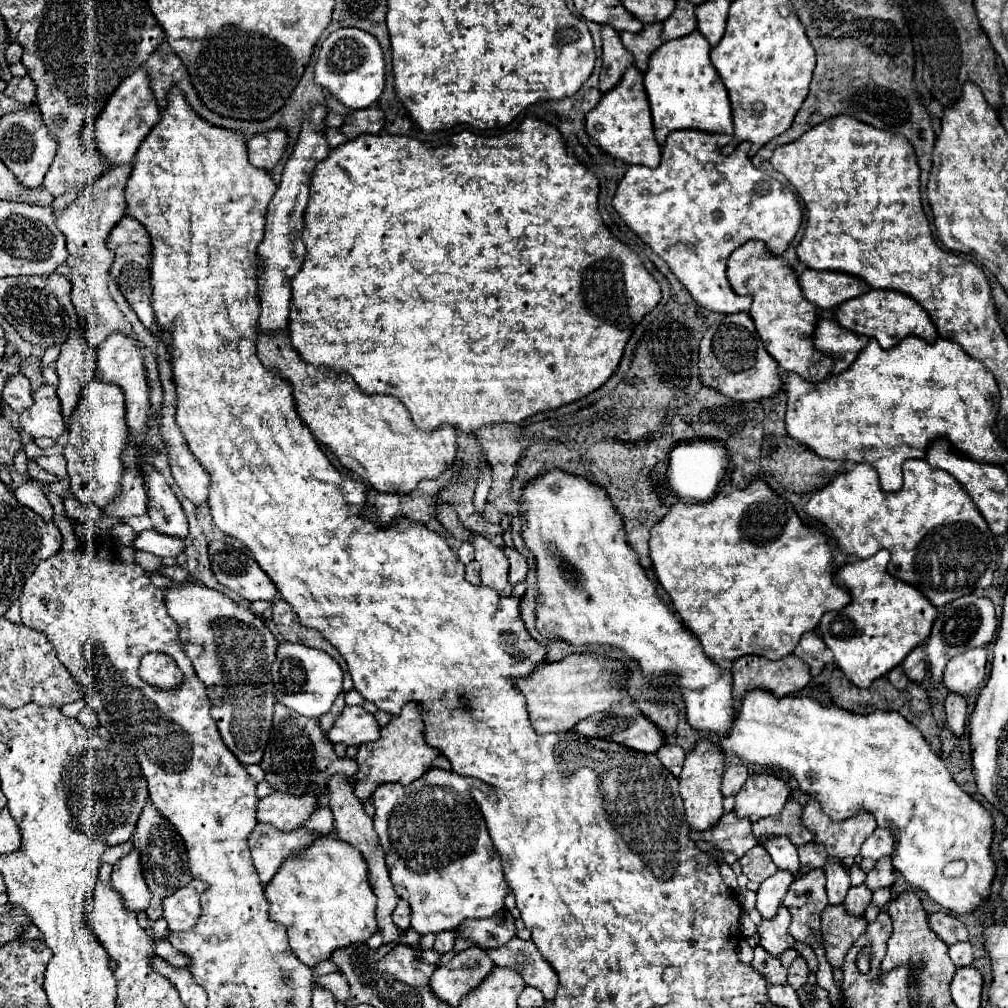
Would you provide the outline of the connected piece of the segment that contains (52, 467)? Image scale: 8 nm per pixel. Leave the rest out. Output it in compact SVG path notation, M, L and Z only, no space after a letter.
M55 454L55 456L39 456L39 458L33 458L33 462L37 462L37 466L41 466L43 470L47 470L51 474L57 474L61 478L67 478L65 460L63 460L61 454Z

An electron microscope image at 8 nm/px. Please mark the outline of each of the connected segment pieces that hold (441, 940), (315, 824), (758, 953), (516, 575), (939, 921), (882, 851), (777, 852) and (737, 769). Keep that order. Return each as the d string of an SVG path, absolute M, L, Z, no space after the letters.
M441 932L435 938L433 950L439 952L439 954L445 954L445 952L449 952L453 948L453 944L455 944L455 932Z
M321 806L317 812L313 812L313 816L309 820L305 820L303 826L311 828L311 832L317 832L317 834L331 834L333 832L333 816L329 812L329 806Z
M761 946L755 948L755 958L751 962L751 968L755 972L759 972L765 980L767 980L767 986L773 986L773 984L785 984L787 982L787 970L789 970L789 964L801 956L797 950L787 950L783 952L779 958L775 956L769 956Z
M505 550L509 562L511 562L511 568L509 568L509 582L515 586L517 582L523 582L525 580L525 574L527 574L527 562L525 558L517 552L517 550Z
M935 912L929 914L927 918L929 928L945 942L945 944L955 944L961 940L967 940L967 928L961 924L961 920L953 914L947 912Z
M877 828L861 846L861 858L871 858L879 862L881 858L887 858L893 854L893 834L889 828Z
M769 838L763 842L763 848L767 848L771 860L777 864L779 870L791 872L797 880L801 878L801 864L797 848L791 844L789 838Z
M735 764L735 766L725 768L723 786L721 786L723 796L735 796L743 788L743 784L747 780L747 774L749 774L749 770L743 764Z

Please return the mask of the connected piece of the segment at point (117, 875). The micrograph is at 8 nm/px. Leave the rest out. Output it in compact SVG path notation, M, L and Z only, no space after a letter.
M133 846L129 854L125 854L121 860L117 860L111 876L111 886L121 892L125 904L129 910L139 912L149 906L151 892L143 880L141 874L141 854Z

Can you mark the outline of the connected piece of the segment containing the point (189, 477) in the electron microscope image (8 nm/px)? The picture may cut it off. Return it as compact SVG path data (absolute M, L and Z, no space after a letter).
M159 362L159 380L163 382L163 390L165 390L165 396L163 396L163 410L161 410L161 434L163 438L167 440L167 446L169 446L169 464L171 464L171 472L173 472L173 478L175 482L179 484L181 492L197 506L197 504L207 504L209 500L209 474L205 472L205 468L201 468L201 464L193 458L193 454L189 452L187 444L185 444L185 438L181 436L177 424L175 424L175 386L173 386L173 378L171 378L171 368L169 368L169 362Z

